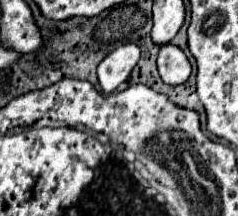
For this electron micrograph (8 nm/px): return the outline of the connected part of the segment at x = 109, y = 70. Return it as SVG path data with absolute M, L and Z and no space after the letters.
M124 44L110 52L100 64L98 64L98 84L100 90L110 94L114 92L122 82L128 80L130 72L140 60L140 48L136 44Z

